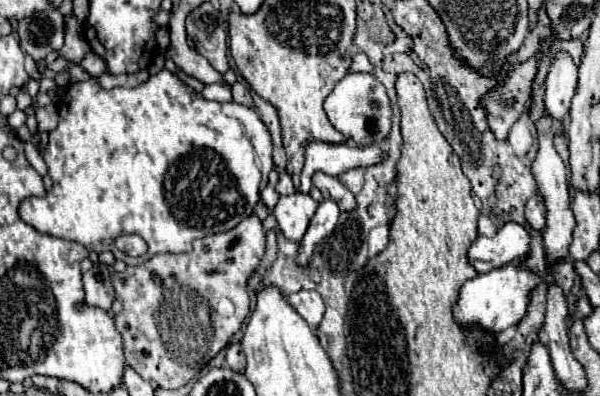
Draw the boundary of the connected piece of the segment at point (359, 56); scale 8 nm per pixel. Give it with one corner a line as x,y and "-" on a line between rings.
356,53
354,59
352,59
352,67
350,71
360,71
360,73
372,73
374,71
374,65
372,61
364,55
364,53

